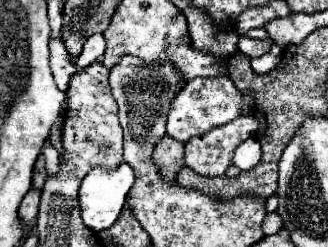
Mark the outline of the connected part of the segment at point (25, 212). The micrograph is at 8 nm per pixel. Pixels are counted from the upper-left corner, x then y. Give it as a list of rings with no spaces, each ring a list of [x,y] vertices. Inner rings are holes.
[[[32,188],[32,190],[24,196],[24,200],[22,200],[22,204],[20,204],[20,220],[26,222],[26,224],[30,224],[32,228],[36,226],[38,204],[40,204],[40,190],[36,190],[36,188]]]

